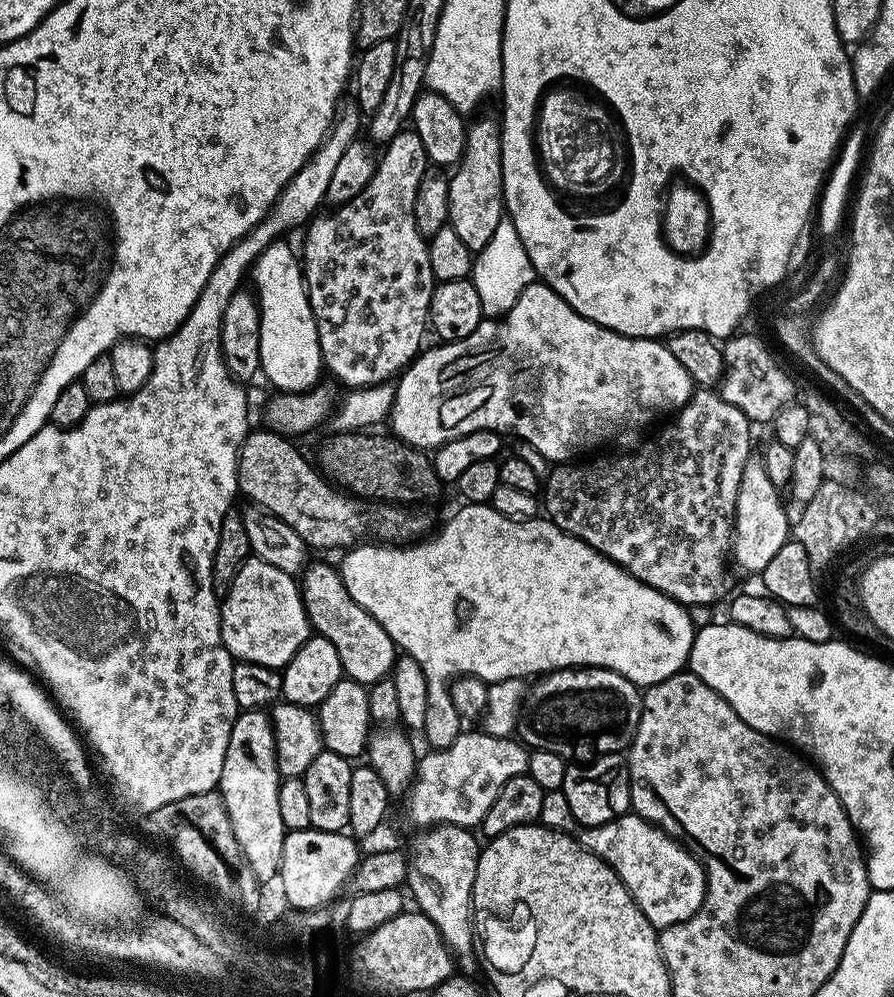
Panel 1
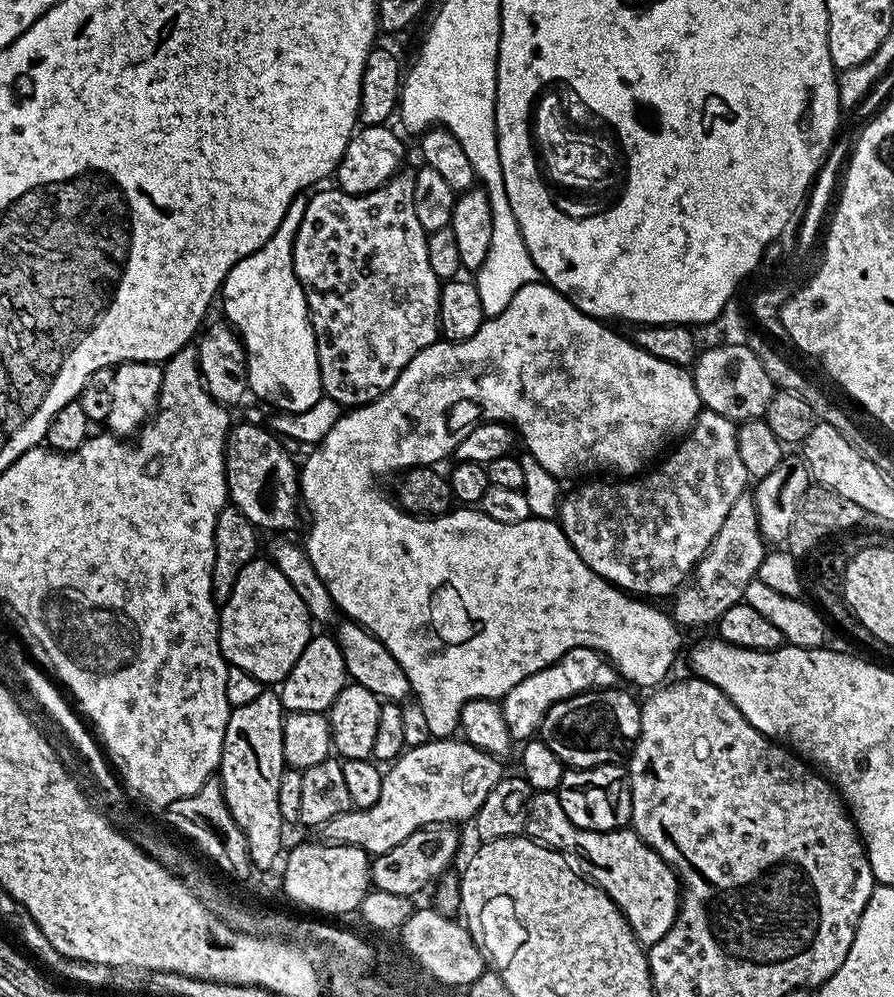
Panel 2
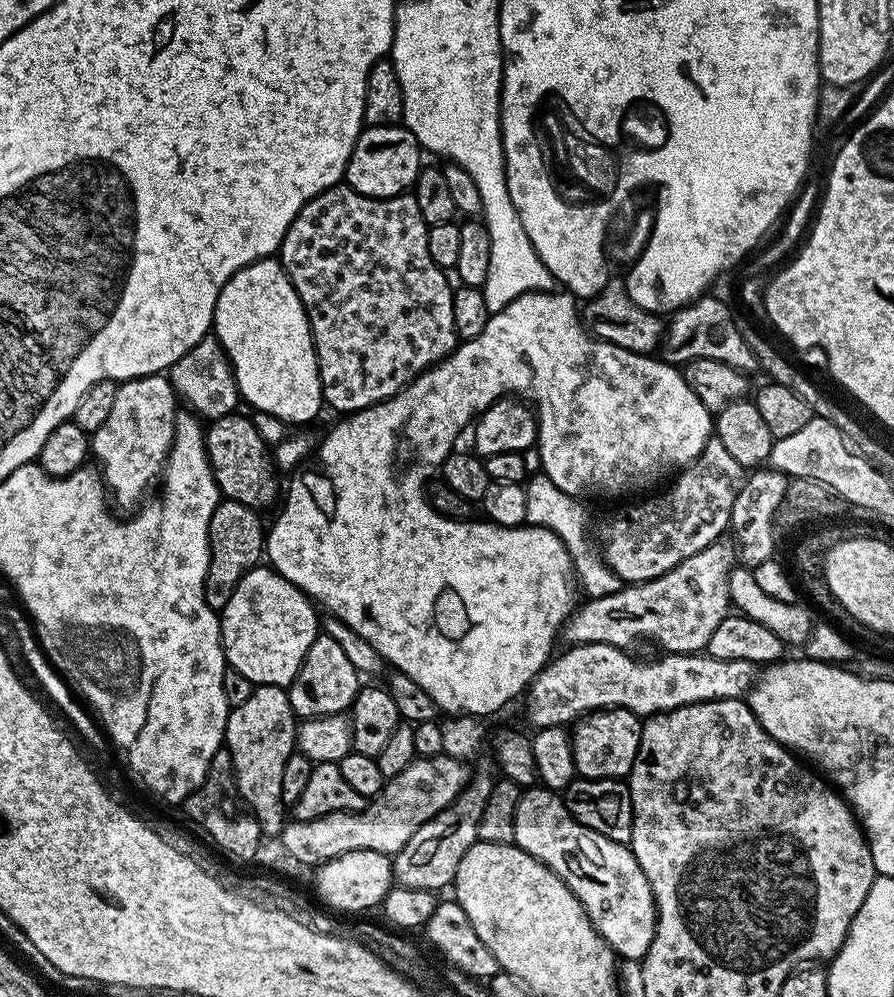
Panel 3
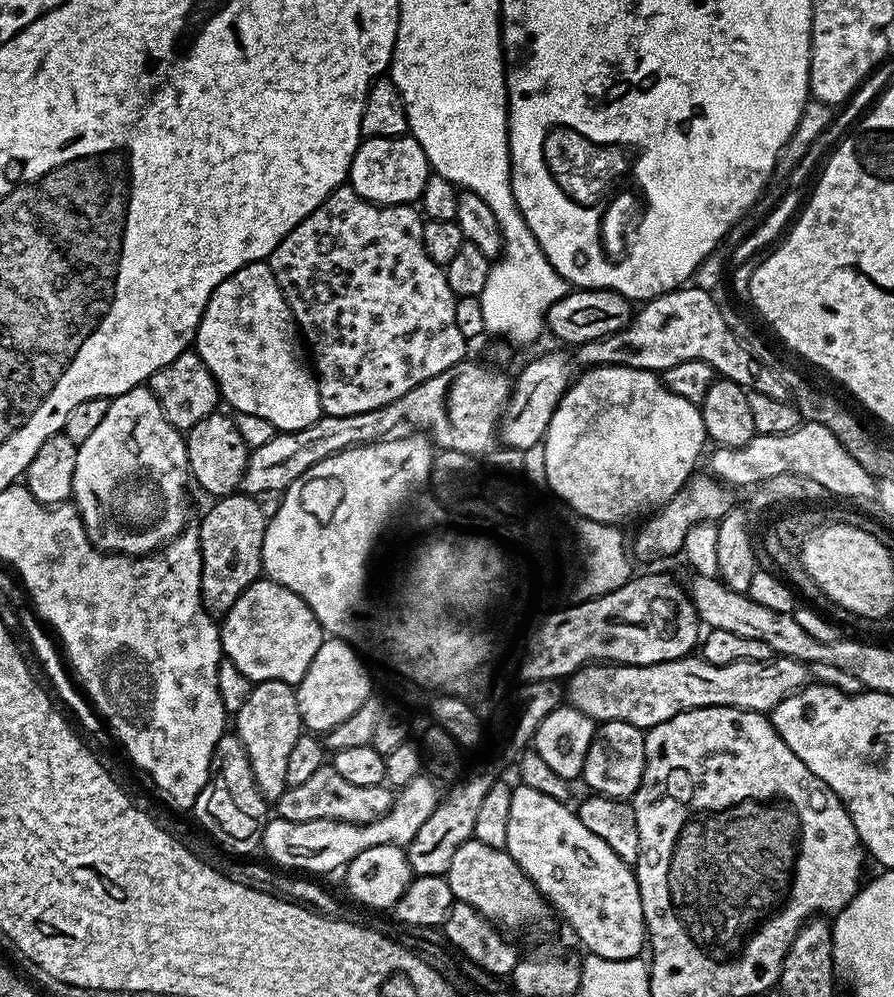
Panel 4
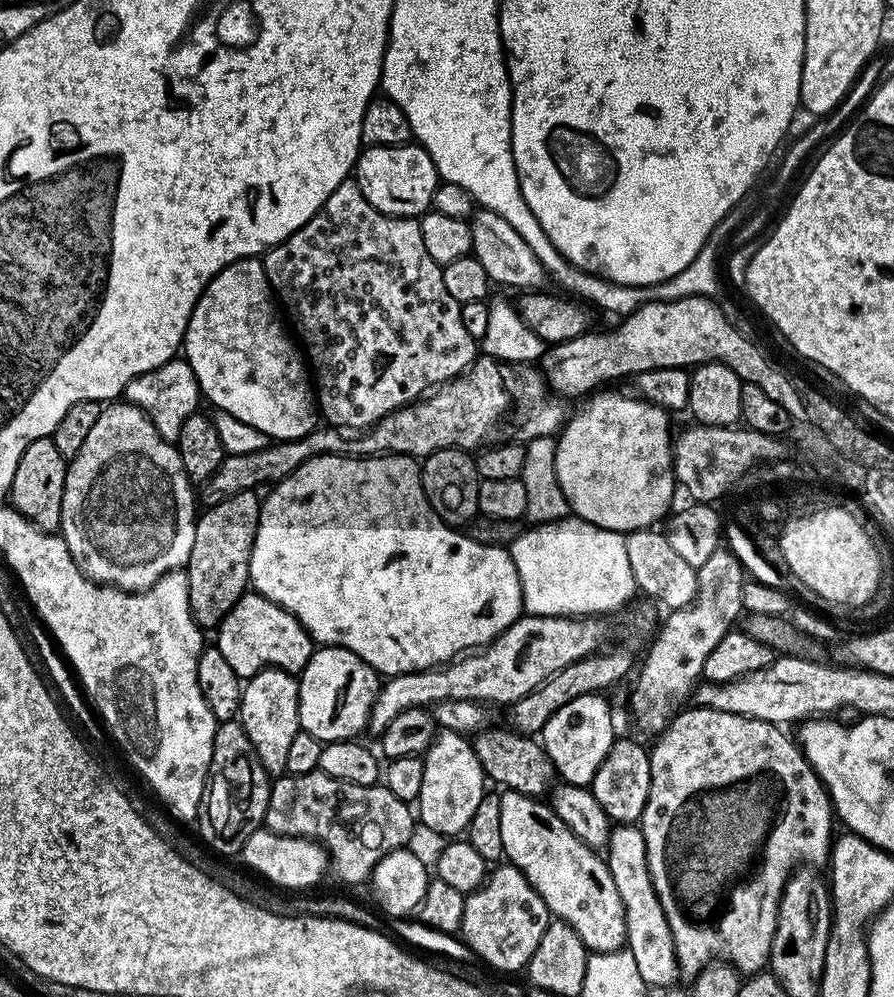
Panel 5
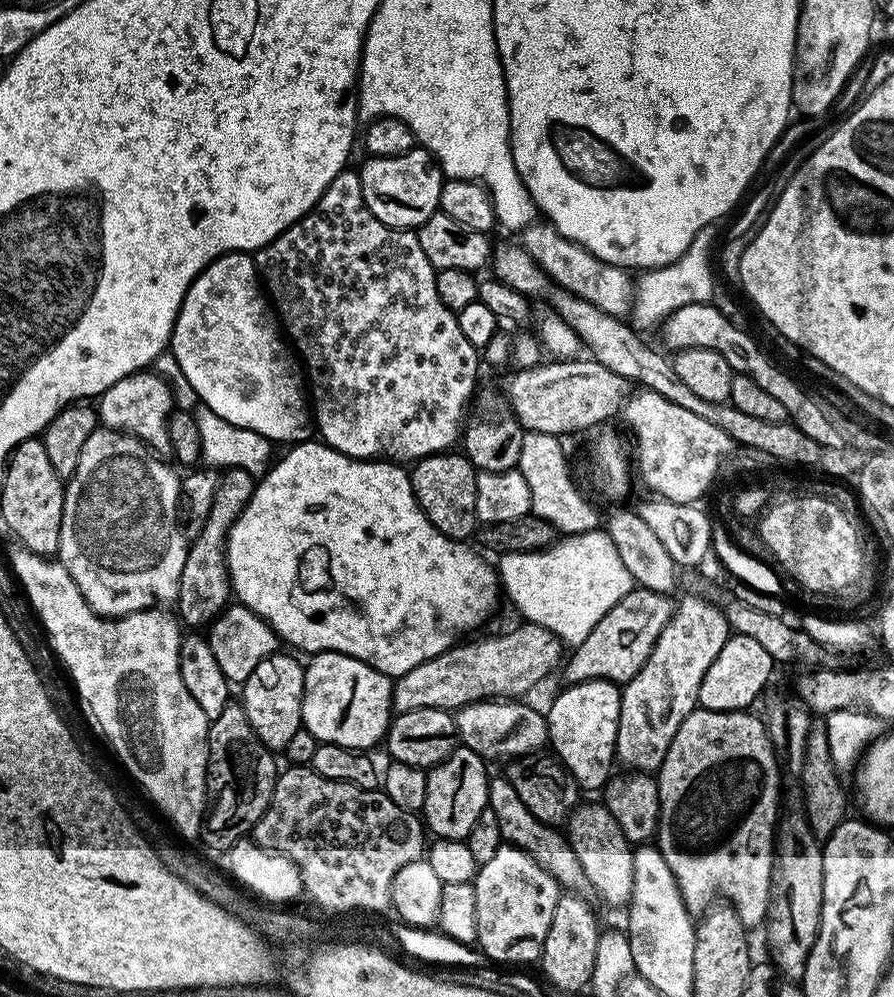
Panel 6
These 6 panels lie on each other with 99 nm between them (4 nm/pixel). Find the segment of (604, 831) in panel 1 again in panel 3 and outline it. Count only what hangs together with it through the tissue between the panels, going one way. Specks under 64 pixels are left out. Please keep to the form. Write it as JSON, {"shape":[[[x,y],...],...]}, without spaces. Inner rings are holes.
{"shape":[[[533,786],[521,791],[518,810],[514,814],[514,842],[526,854],[538,858],[578,898],[584,913],[598,930],[600,937],[612,947],[617,957],[625,961],[643,961],[650,950],[650,942],[656,929],[656,899],[652,896],[650,882],[642,874],[642,866],[634,858],[631,847],[619,844],[586,826],[582,826],[568,812],[563,799],[553,789]]]}

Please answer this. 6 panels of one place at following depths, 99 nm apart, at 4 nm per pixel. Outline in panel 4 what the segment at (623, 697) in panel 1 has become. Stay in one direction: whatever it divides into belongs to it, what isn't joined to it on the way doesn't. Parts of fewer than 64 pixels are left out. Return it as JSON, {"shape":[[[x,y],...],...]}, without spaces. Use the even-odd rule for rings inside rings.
{"shape":[[[605,720],[599,725],[595,739],[586,756],[582,781],[597,796],[608,796],[612,800],[631,801],[642,782],[646,766],[644,753],[645,729],[630,722]]]}

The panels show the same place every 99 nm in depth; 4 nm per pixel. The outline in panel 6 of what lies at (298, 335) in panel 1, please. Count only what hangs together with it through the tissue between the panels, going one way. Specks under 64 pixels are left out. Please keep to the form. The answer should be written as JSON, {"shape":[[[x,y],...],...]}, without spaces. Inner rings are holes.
{"shape":[[[228,252],[219,258],[210,266],[206,266],[194,278],[190,290],[186,290],[186,298],[180,307],[178,318],[174,322],[172,331],[172,342],[170,351],[174,358],[177,359],[178,366],[181,367],[182,374],[190,382],[190,386],[197,392],[199,403],[205,408],[214,410],[218,418],[226,418],[226,422],[234,422],[234,426],[243,428],[252,428],[258,434],[262,434],[270,441],[279,442],[279,440],[288,440],[287,442],[304,442],[309,439],[308,428],[310,432],[310,396],[306,391],[306,380],[302,375],[302,364],[298,359],[297,353],[290,347],[285,333],[282,331],[281,321],[262,287],[262,281],[256,271],[255,259],[246,252]]]}

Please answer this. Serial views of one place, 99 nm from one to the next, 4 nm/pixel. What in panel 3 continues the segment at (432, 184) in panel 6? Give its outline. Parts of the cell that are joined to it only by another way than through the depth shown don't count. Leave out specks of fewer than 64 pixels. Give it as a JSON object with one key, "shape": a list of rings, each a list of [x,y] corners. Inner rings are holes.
{"shape":[[[400,124],[365,127],[356,139],[356,145],[344,171],[347,187],[363,196],[385,200],[407,193],[413,187],[422,167],[422,149],[414,134]]]}

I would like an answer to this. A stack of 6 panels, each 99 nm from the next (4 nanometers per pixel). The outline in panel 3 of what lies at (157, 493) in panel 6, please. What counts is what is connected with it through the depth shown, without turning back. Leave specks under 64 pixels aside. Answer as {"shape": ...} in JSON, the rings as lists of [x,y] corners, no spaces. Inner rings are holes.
{"shape":[[[167,375],[139,376],[133,380],[125,380],[118,387],[118,398],[114,398],[114,406],[106,418],[106,422],[97,432],[91,433],[90,452],[98,465],[98,471],[104,478],[110,500],[117,509],[132,510],[145,499],[148,487],[161,479],[164,461],[172,448],[172,439],[176,429],[176,413],[178,397],[172,388],[171,379]]]}

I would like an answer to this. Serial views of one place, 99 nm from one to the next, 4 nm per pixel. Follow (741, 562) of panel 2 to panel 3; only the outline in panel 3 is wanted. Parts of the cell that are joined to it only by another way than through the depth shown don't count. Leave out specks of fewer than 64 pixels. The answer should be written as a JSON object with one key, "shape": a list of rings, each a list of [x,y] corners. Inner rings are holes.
{"shape":[[[721,538],[710,546],[706,546],[698,554],[690,554],[674,570],[666,570],[653,580],[641,584],[628,584],[621,587],[619,592],[588,598],[577,607],[568,618],[568,623],[562,629],[564,644],[609,644],[615,648],[631,649],[631,644],[639,640],[653,640],[658,647],[664,648],[668,654],[700,654],[705,651],[710,642],[710,634],[718,630],[718,622],[730,615],[730,586],[728,579],[732,568],[737,567],[738,553],[731,539]]]}

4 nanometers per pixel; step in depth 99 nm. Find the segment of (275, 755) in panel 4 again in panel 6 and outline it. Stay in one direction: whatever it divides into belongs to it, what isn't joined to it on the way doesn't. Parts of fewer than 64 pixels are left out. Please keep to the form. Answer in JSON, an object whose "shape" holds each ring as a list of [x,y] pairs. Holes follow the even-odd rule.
{"shape":[[[284,650],[276,651],[268,656],[246,678],[242,685],[244,697],[242,703],[246,710],[246,718],[250,718],[250,726],[254,726],[254,734],[267,748],[283,750],[286,742],[290,742],[299,728],[302,727],[302,694],[304,693],[303,663],[299,664],[292,656],[287,656]]]}

